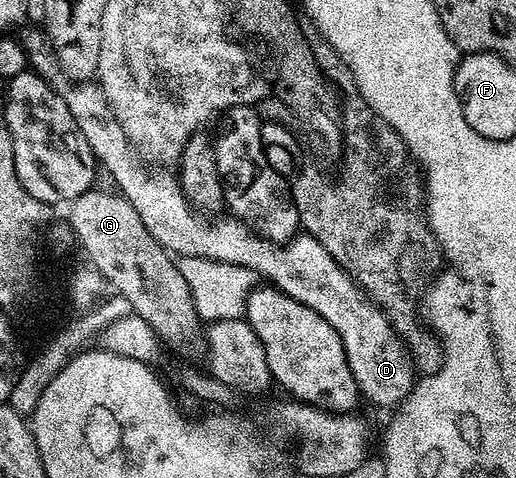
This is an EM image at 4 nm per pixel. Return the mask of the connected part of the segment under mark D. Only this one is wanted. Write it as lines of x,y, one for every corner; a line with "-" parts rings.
42,30
26,31
22,32
24,35
21,35
21,42
23,48
27,50
30,66
35,74
42,75
51,84
52,89
63,98
65,105
69,105
69,111
73,113
73,119
77,121
77,129
81,129
81,133
85,133
85,137
89,141
89,149
95,154
96,164
102,170
104,167
115,178
116,185
114,184
114,186
117,188
118,194
127,198
129,205
133,205
133,209
137,209
137,217
141,217
145,229
149,229
149,233
153,233
155,240
175,257
188,255
189,257
201,257
209,261
221,261
222,263
248,267
249,270
255,272
256,276
263,278
264,275
267,278
264,280
268,284
275,286
278,291
285,292
293,301
301,301
301,305
309,305
309,309
321,313
321,317
325,317
325,321
329,321
329,325
341,337
341,345
345,349
345,357
349,361
353,381
357,381
359,386
360,396
366,402
368,399
369,402
376,403
379,407
398,408
399,404
403,402
403,398
411,392
412,387
417,382
417,372
415,366
411,364
407,346
403,344
403,338
395,332
391,322
383,316
382,309
363,294
359,284
351,276
345,274
341,265
337,265
337,261
333,261
333,257
329,257
329,253
325,253
325,245
321,245
321,241
317,241
313,236
306,233
296,234
295,238
287,243
271,243
268,239
263,238
259,232
252,231
247,224
242,223
239,219
234,217
226,217
227,219
207,218
196,213
191,204
188,203
187,198
183,196
183,191
179,188
178,178
172,172
171,175
167,172
170,170
148,165
141,158
139,152
132,147
123,131
121,121
115,116
98,82
72,79
70,75
61,70
59,60
56,58
56,53
46,34

